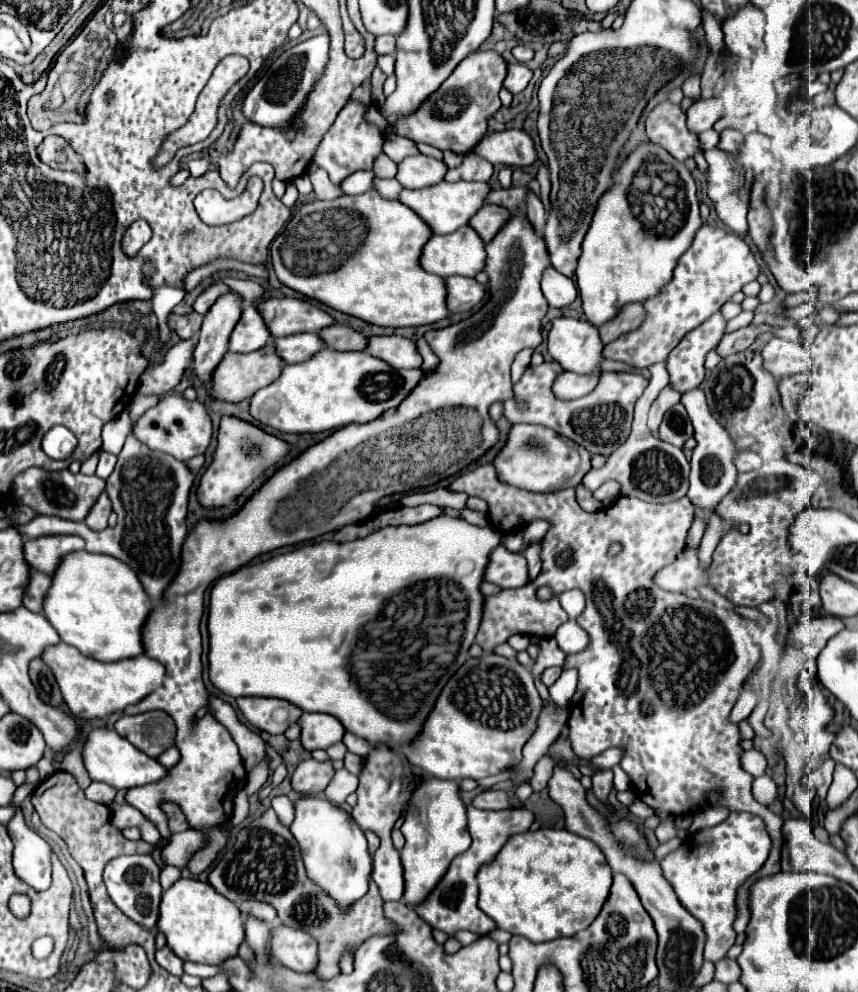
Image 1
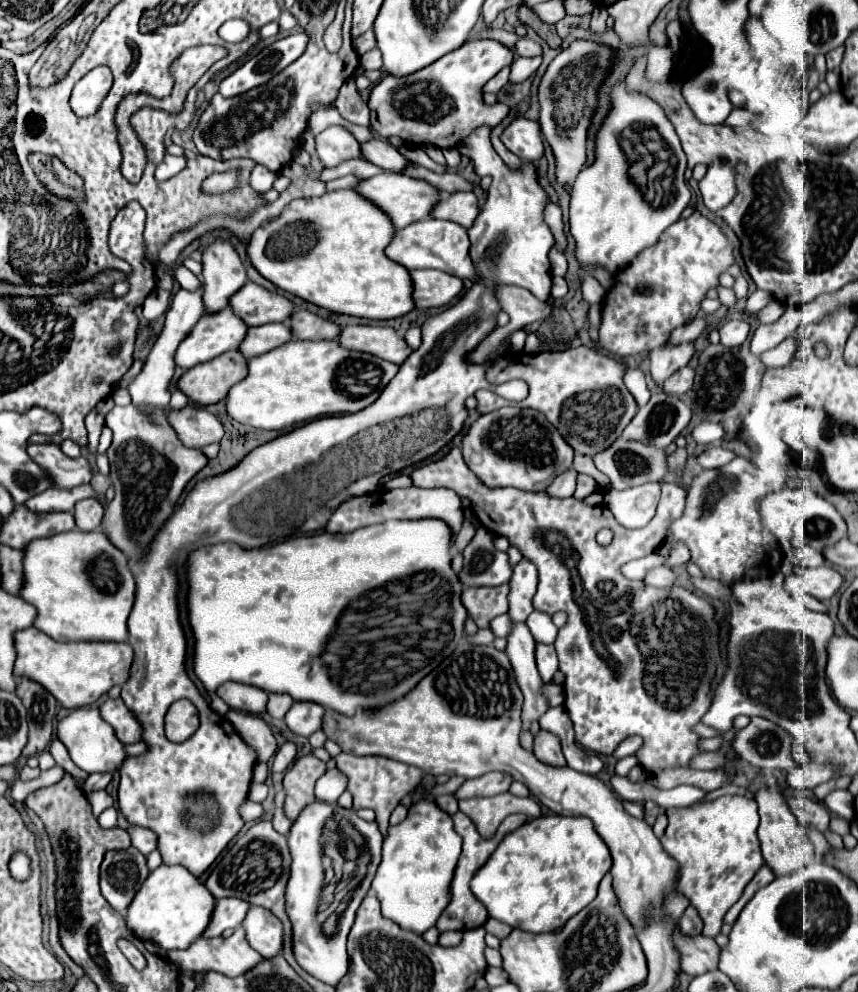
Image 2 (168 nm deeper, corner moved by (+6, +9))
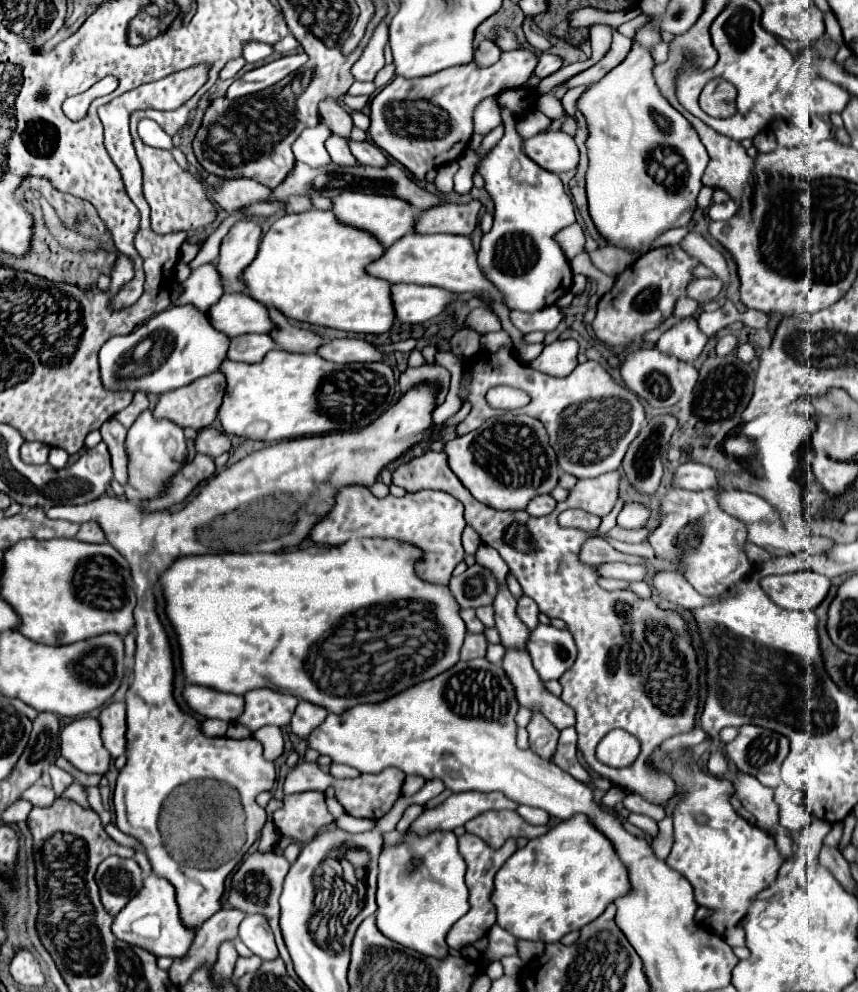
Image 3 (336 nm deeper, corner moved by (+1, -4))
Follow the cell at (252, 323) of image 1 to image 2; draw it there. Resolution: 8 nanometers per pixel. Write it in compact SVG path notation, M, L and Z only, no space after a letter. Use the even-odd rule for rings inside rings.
M223 308L215 314L203 314L179 344L175 366L187 370L195 364L209 362L227 350L235 350L245 332L247 324L235 316L231 308Z

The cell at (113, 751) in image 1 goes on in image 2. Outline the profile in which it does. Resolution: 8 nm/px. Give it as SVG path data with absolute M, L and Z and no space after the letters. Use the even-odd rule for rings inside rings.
M79 708L65 716L57 726L57 736L69 750L71 760L85 772L115 772L127 756L123 756L123 744L115 738L111 726L103 722L99 710L95 708Z

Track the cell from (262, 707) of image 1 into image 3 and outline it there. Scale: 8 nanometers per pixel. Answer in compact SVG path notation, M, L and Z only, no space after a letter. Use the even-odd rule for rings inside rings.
M188 685L184 689L184 699L188 705L208 719L222 719L222 721L236 721L244 713L244 697L218 693L214 689Z

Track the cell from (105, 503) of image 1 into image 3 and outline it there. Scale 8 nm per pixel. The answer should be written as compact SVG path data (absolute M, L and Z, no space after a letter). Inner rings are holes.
M88 521L88 523L80 525L80 531L78 531L76 539L84 541L84 543L104 543L106 535L96 521Z

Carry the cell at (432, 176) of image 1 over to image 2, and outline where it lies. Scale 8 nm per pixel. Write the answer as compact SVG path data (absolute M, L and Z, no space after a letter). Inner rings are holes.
M373 138L361 144L361 152L363 152L363 158L381 166L387 172L399 172L403 170L403 166L409 166L409 162L397 152L397 148L381 138Z

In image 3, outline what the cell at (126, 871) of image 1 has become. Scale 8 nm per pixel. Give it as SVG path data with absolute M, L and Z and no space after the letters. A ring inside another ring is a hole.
M116 855L104 859L96 871L102 905L116 917L122 907L140 893L142 869L134 859L120 859Z

